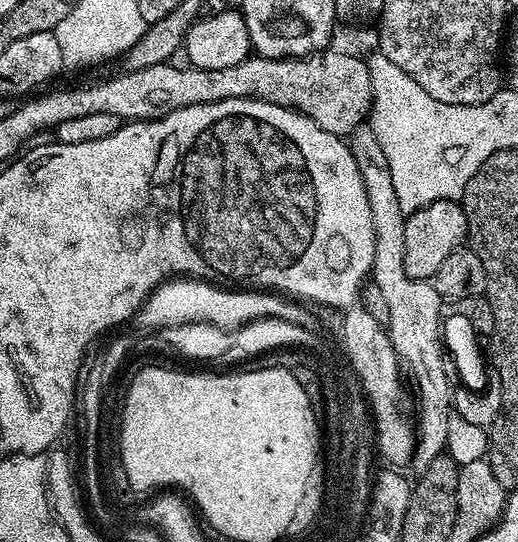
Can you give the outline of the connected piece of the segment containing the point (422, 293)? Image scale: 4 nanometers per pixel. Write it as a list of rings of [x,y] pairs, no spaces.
[[[365,125],[362,126],[360,129],[353,132],[352,135],[348,136],[347,139],[347,146],[349,149],[350,155],[355,157],[355,165],[357,166],[357,173],[359,178],[363,181],[363,189],[365,190],[365,203],[367,205],[371,205],[371,225],[373,226],[373,269],[371,272],[371,283],[374,283],[377,286],[377,291],[381,294],[381,299],[385,302],[385,311],[389,314],[389,325],[387,324],[387,332],[389,334],[389,339],[393,343],[394,349],[397,351],[397,356],[400,358],[400,362],[404,364],[407,368],[409,366],[409,371],[413,374],[413,379],[417,382],[417,397],[415,393],[415,399],[418,403],[421,402],[421,408],[419,406],[416,408],[415,415],[416,415],[416,458],[421,461],[428,461],[430,459],[434,459],[435,457],[439,457],[442,453],[446,450],[448,445],[447,441],[447,425],[448,419],[451,414],[451,386],[449,387],[449,375],[445,372],[445,363],[447,367],[447,359],[446,356],[443,354],[443,344],[442,344],[442,324],[443,324],[443,312],[441,313],[441,305],[443,305],[443,298],[436,291],[434,284],[429,281],[422,281],[419,279],[413,279],[408,273],[405,272],[405,221],[407,218],[406,212],[402,211],[399,205],[399,199],[395,193],[395,186],[392,185],[392,177],[391,173],[389,172],[387,159],[385,154],[383,153],[383,149],[379,145],[379,141],[375,137],[375,133],[373,132],[372,126]]]

